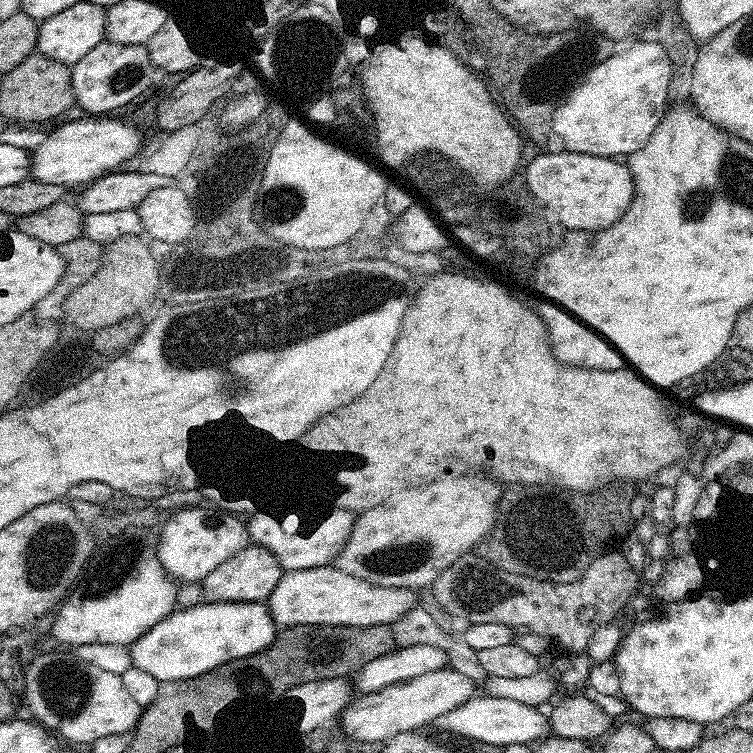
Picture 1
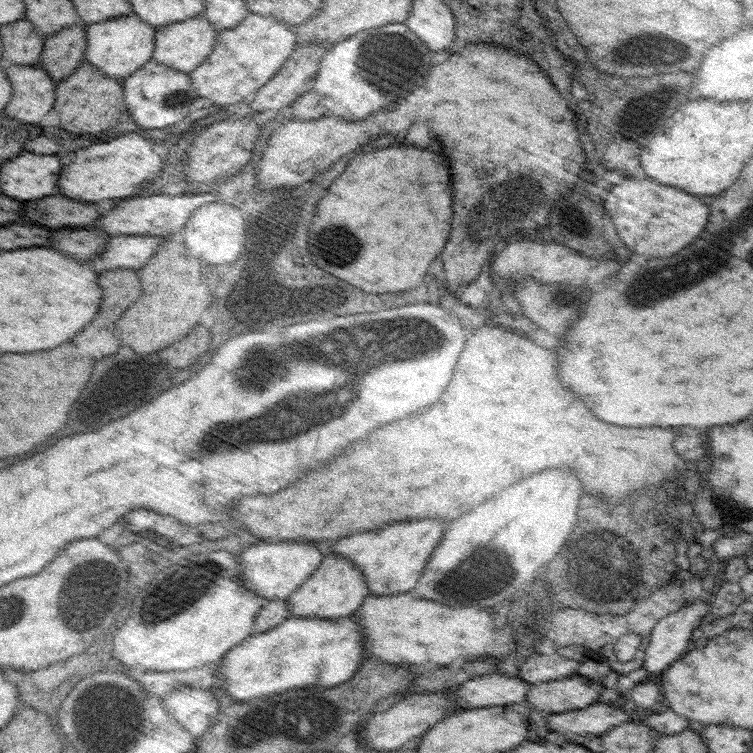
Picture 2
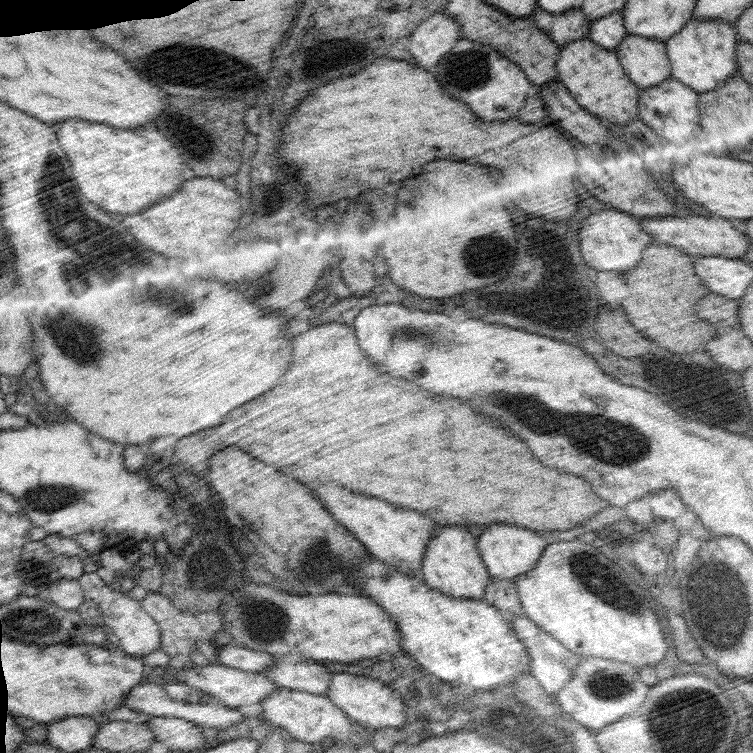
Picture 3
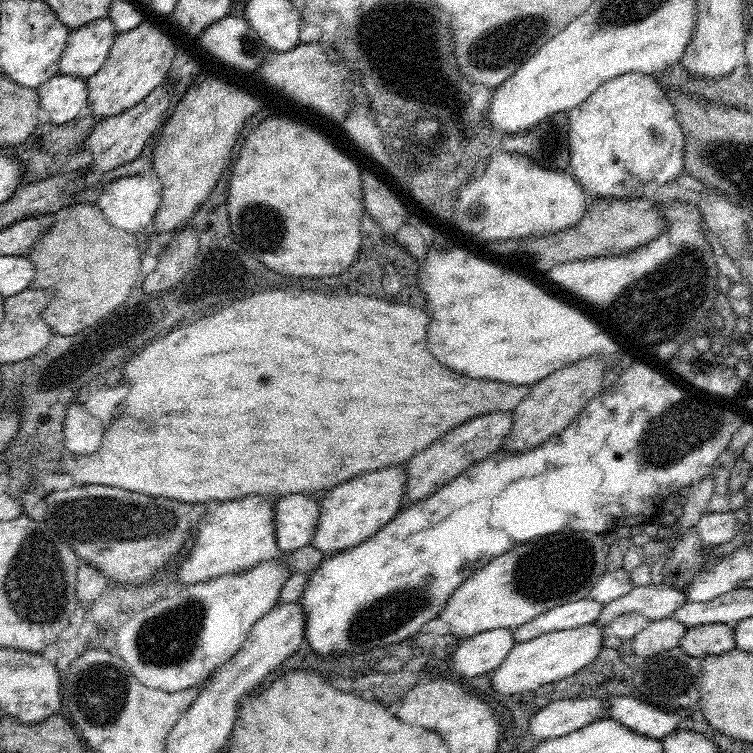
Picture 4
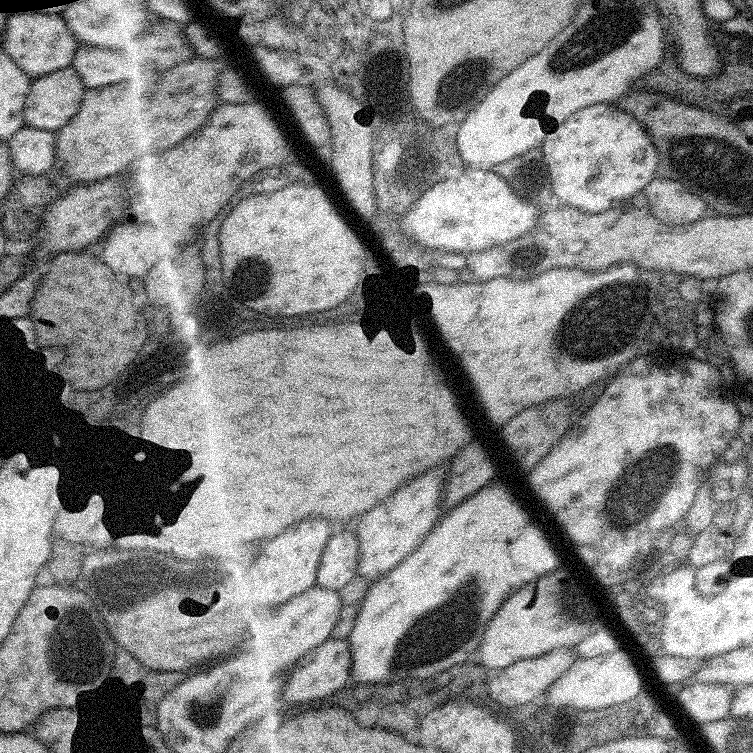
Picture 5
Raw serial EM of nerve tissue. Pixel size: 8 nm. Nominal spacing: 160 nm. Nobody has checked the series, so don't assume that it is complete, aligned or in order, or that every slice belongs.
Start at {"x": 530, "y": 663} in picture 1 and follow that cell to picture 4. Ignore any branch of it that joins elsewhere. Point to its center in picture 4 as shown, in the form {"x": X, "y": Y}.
{"x": 657, "y": 601}

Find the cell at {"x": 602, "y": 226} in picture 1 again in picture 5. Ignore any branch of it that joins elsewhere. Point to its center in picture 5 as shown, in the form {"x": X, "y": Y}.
{"x": 475, "y": 212}

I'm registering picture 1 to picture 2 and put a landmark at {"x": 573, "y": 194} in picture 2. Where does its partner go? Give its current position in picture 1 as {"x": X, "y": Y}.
{"x": 484, "y": 166}

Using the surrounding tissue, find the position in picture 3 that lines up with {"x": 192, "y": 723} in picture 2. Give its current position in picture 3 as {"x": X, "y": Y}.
{"x": 599, "y": 730}

